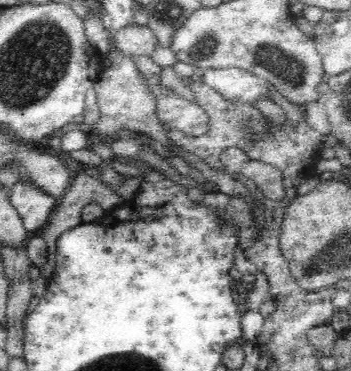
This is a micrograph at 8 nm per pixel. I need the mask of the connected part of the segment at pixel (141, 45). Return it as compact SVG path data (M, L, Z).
M133 24L127 30L113 32L113 36L115 36L115 42L121 46L121 50L131 58L133 56L151 58L155 46L159 44L157 36L155 36L155 32L151 28L139 28L137 24Z

